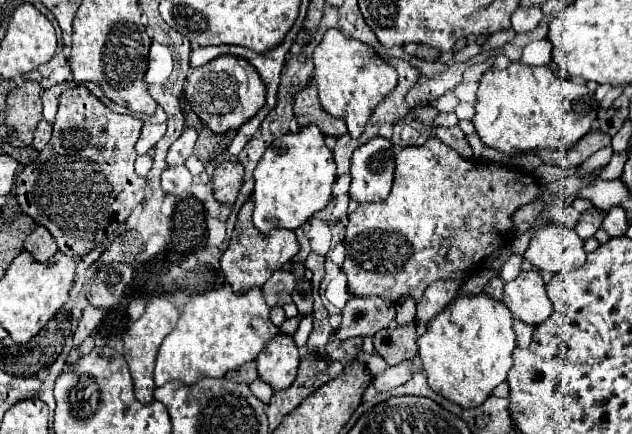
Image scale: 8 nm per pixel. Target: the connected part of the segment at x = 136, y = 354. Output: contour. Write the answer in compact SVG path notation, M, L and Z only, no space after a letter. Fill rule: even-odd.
M151 297L147 301L145 313L137 321L133 321L129 325L129 329L125 331L125 335L123 335L123 343L125 343L125 353L123 355L125 355L125 359L129 363L129 369L131 369L131 377L133 377L133 383L135 383L135 397L141 403L153 401L153 389L155 389L153 367L155 367L155 357L157 357L161 341L177 325L177 319L179 319L179 311L177 311L177 307L169 299L165 299L165 297Z

